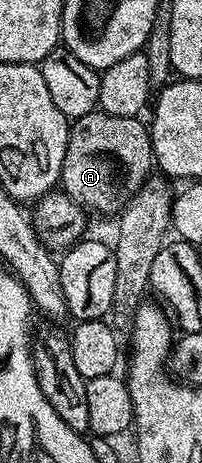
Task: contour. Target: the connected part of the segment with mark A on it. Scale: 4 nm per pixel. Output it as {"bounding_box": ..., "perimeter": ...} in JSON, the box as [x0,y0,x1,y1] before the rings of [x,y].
{"bounding_box":[60,109,155,216],"perimeter":[[[100,109],[72,120],[60,186],[86,212],[120,216],[150,178],[155,163],[153,146],[148,126],[141,121],[138,116],[115,117]]]}

